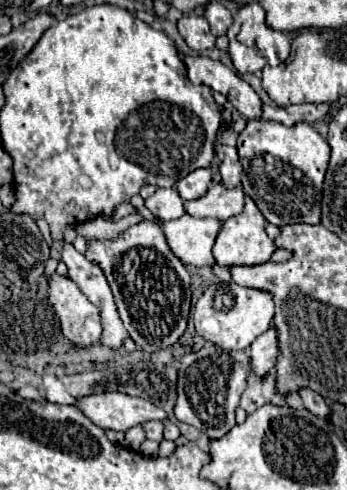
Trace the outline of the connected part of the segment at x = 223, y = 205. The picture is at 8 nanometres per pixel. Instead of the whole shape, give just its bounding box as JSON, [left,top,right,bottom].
[186,184,244,220]

